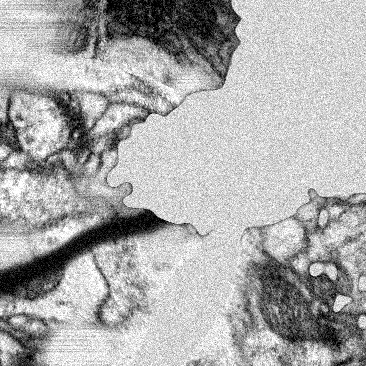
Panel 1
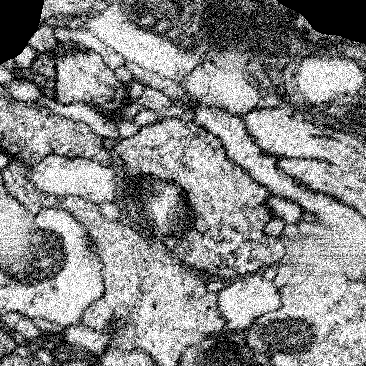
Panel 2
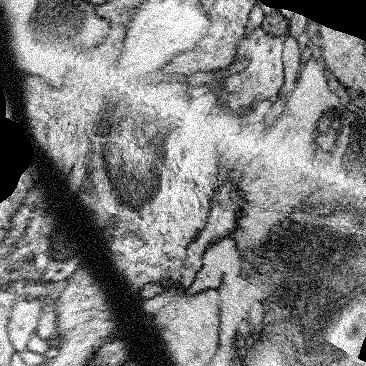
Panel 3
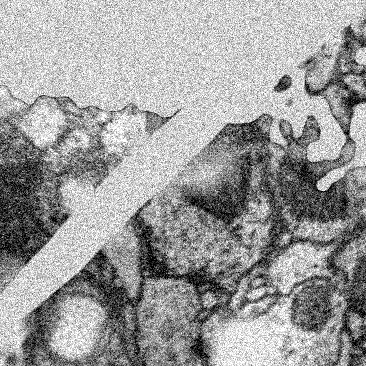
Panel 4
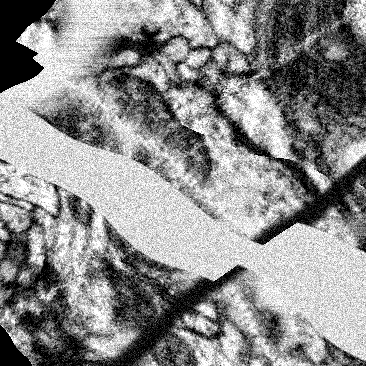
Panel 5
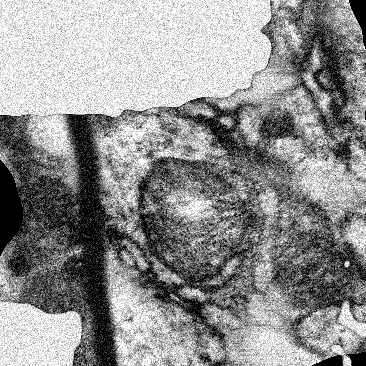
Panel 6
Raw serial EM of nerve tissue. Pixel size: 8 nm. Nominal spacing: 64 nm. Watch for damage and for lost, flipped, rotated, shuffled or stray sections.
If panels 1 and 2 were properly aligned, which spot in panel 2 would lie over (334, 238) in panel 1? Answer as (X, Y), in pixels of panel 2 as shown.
(306, 297)

